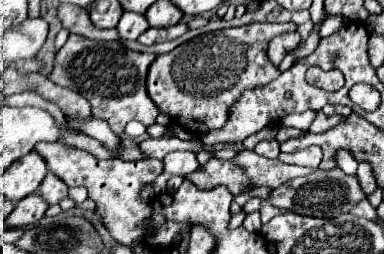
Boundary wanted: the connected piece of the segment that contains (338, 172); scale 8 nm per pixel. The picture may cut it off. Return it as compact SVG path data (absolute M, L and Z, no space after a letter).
M341 168L315 170L307 176L289 180L269 192L269 202L273 206L295 212L295 214L303 214L303 216L317 216L317 218L335 218L339 214L345 214L363 198L365 198L365 192L361 190L357 174L349 176Z

